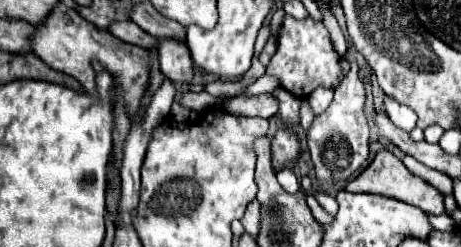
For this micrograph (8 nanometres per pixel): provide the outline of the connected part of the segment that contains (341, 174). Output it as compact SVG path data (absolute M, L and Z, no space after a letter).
M346 51L344 57L350 63L350 71L340 83L340 87L334 91L334 99L330 107L318 115L308 131L308 149L312 155L312 163L316 167L316 177L326 183L340 183L348 181L356 175L358 167L368 159L368 137L370 127L364 113L366 103L366 89L364 81L360 77L360 67L356 63L356 55Z

